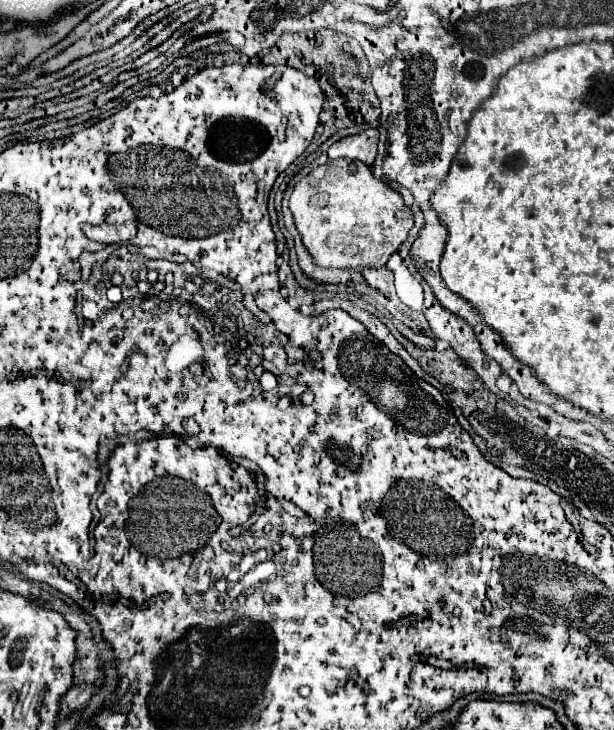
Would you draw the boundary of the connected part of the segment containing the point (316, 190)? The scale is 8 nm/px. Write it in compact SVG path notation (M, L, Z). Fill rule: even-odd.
M347 158L319 166L297 182L289 206L303 244L319 266L379 268L397 252L413 226L413 214L405 208L401 194L375 178L367 164Z

